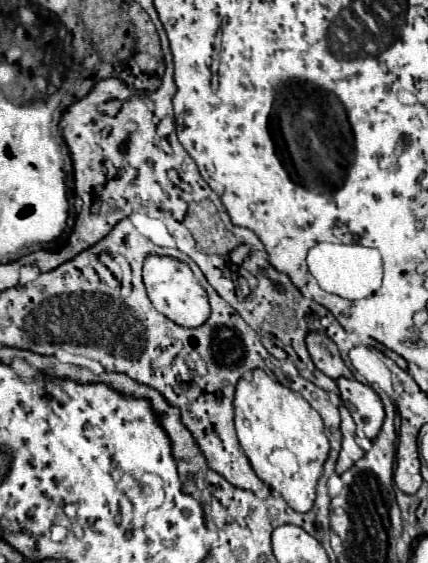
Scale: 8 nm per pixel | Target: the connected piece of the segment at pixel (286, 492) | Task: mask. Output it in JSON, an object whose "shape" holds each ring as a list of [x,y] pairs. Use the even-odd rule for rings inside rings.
{"shape":[[[253,370],[251,380],[241,380],[237,384],[233,404],[237,438],[255,474],[267,486],[271,486],[271,490],[279,492],[295,512],[309,512],[313,508],[317,496],[315,488],[329,454],[329,440],[325,436],[325,426],[319,412],[313,410],[307,400],[267,376],[263,370]],[[277,448],[287,448],[297,456],[299,470],[295,474],[287,476],[285,472],[273,472],[269,456]]]}

